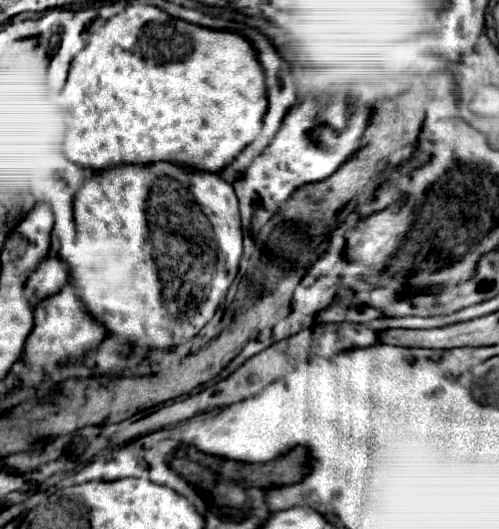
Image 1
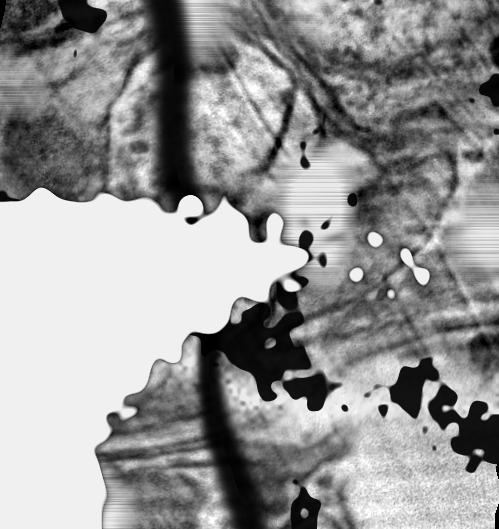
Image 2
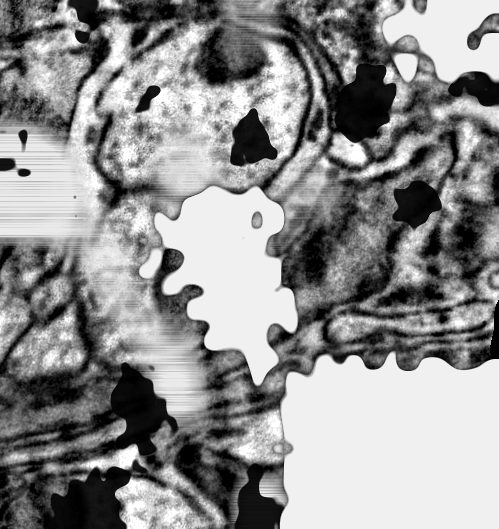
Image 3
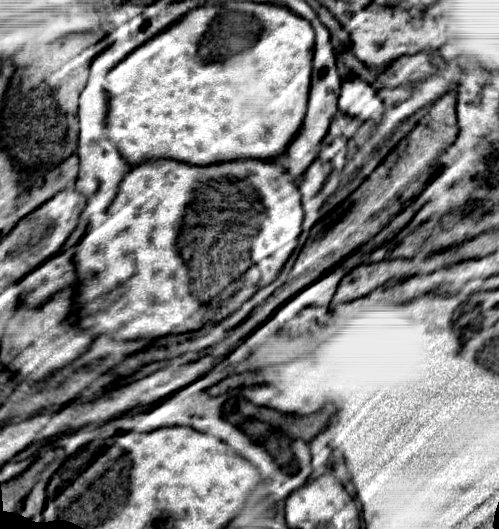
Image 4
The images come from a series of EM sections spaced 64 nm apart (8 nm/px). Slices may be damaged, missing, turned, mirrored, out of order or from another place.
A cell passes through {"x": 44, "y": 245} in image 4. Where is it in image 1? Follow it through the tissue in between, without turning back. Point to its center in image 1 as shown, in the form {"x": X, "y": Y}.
{"x": 30, "y": 243}

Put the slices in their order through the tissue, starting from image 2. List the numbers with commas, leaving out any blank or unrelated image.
2, 4, 3, 1

